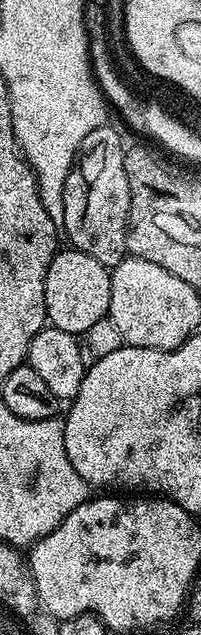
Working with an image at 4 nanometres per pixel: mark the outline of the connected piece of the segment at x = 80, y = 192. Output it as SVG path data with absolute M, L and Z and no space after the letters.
M112 126L90 130L80 147L80 154L74 161L74 167L66 178L64 187L64 222L62 232L68 235L67 243L80 252L90 254L102 266L109 270L124 261L128 246L128 211L130 210L130 182L126 178L124 165L125 141L120 141Z

